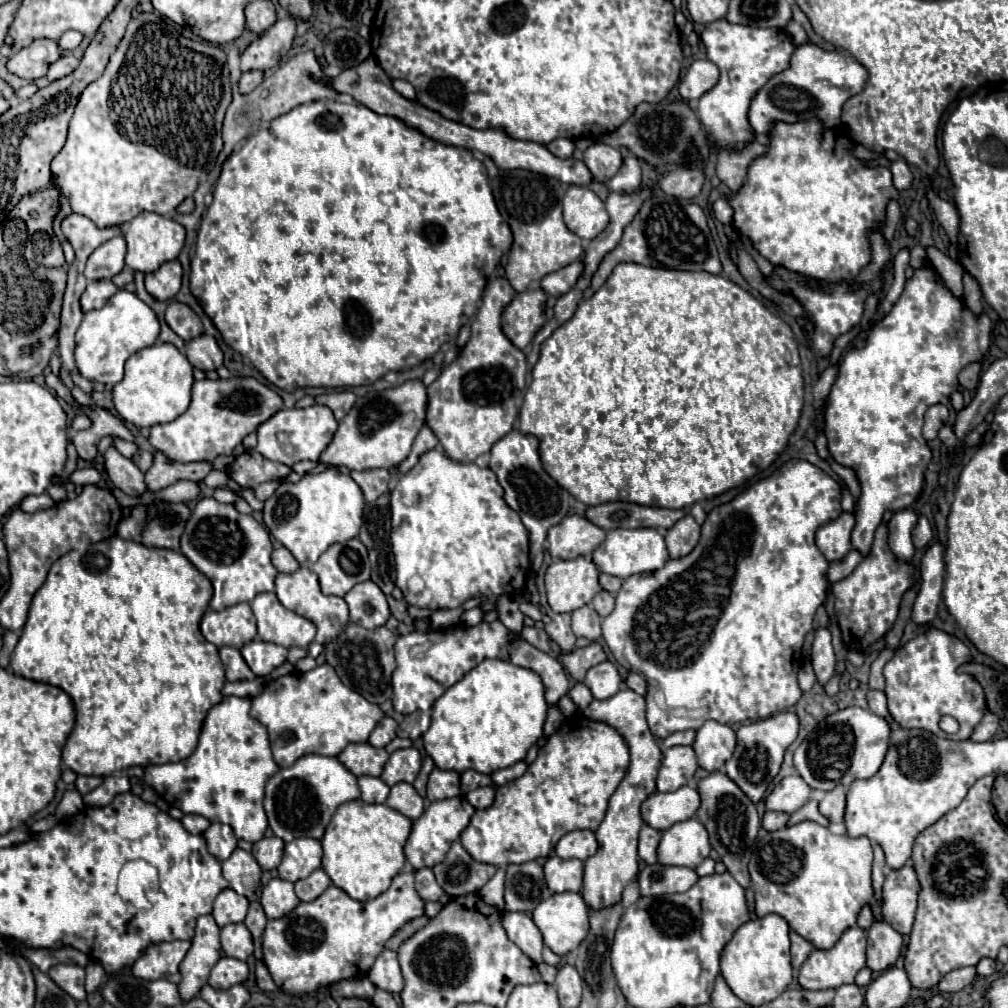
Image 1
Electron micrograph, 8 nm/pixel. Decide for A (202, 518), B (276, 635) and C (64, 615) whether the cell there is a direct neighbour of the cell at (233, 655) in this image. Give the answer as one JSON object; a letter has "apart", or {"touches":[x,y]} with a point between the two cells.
{"A":"apart","B":"apart","C":{"touches":[222,664]}}

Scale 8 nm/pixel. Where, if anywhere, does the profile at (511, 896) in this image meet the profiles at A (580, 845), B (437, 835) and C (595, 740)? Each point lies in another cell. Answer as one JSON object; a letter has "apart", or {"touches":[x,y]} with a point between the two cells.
{"A":"apart","B":"apart","C":{"touches":[523,863]}}

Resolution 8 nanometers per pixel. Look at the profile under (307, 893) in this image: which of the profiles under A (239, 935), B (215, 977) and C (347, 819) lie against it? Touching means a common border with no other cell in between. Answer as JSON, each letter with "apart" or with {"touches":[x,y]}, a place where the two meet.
{"A":"apart","B":"apart","C":{"touches":[327,874]}}

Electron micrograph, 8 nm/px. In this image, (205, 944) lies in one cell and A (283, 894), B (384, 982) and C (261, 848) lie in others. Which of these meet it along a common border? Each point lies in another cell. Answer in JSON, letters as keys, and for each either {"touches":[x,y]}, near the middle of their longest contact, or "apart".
{"A":"apart","B":"apart","C":"apart"}

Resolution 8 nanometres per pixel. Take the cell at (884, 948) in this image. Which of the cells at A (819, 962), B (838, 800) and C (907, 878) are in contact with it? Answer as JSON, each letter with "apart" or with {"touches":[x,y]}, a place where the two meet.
{"A":{"touches":[866,947]},"B":"apart","C":{"touches":[891,926]}}

